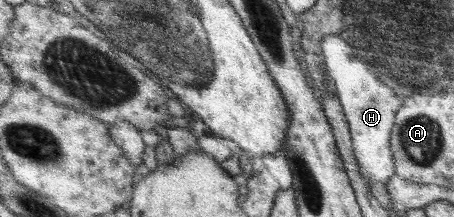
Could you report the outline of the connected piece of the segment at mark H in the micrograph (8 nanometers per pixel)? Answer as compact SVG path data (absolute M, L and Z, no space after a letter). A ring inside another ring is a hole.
M331 34L323 40L323 64L327 68L328 75L334 85L345 119L348 122L350 140L353 148L353 156L357 158L361 176L367 187L371 184L387 184L392 175L396 174L396 161L392 152L392 132L396 124L396 113L404 108L406 99L396 96L395 92L380 82L368 69L365 61L356 56L355 49L348 45L340 36Z

